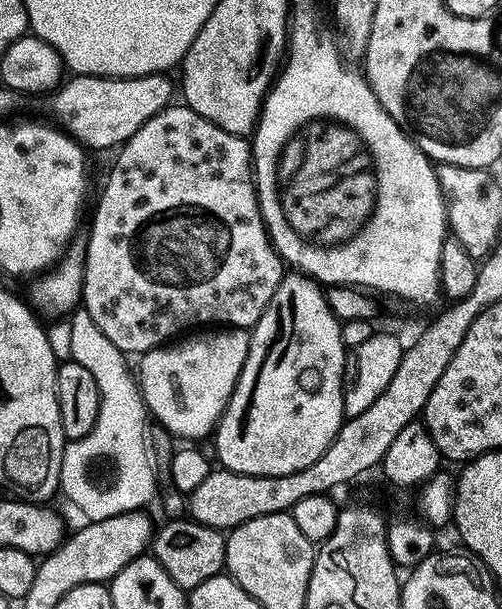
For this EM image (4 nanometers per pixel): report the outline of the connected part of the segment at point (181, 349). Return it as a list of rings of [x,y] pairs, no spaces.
[[[232,329],[227,335],[229,338],[222,339],[202,333],[198,339],[183,340],[174,348],[161,346],[141,358],[138,380],[147,408],[172,434],[183,435],[186,439],[215,434],[239,383],[251,345],[247,330]]]

